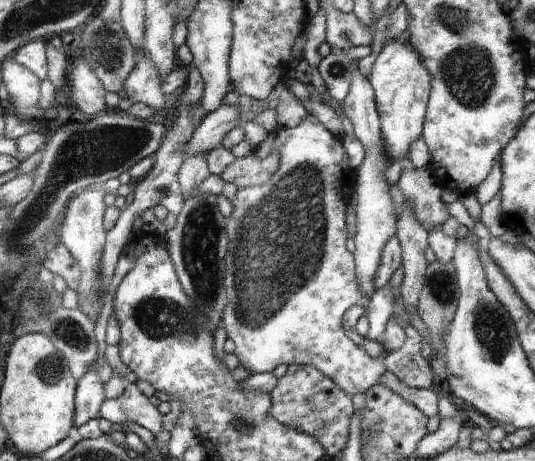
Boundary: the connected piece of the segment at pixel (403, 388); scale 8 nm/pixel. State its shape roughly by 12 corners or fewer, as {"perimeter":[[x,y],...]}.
{"perimeter":[[394,374],[378,382],[418,408],[428,419],[438,416],[438,401],[430,389],[414,389]]}

